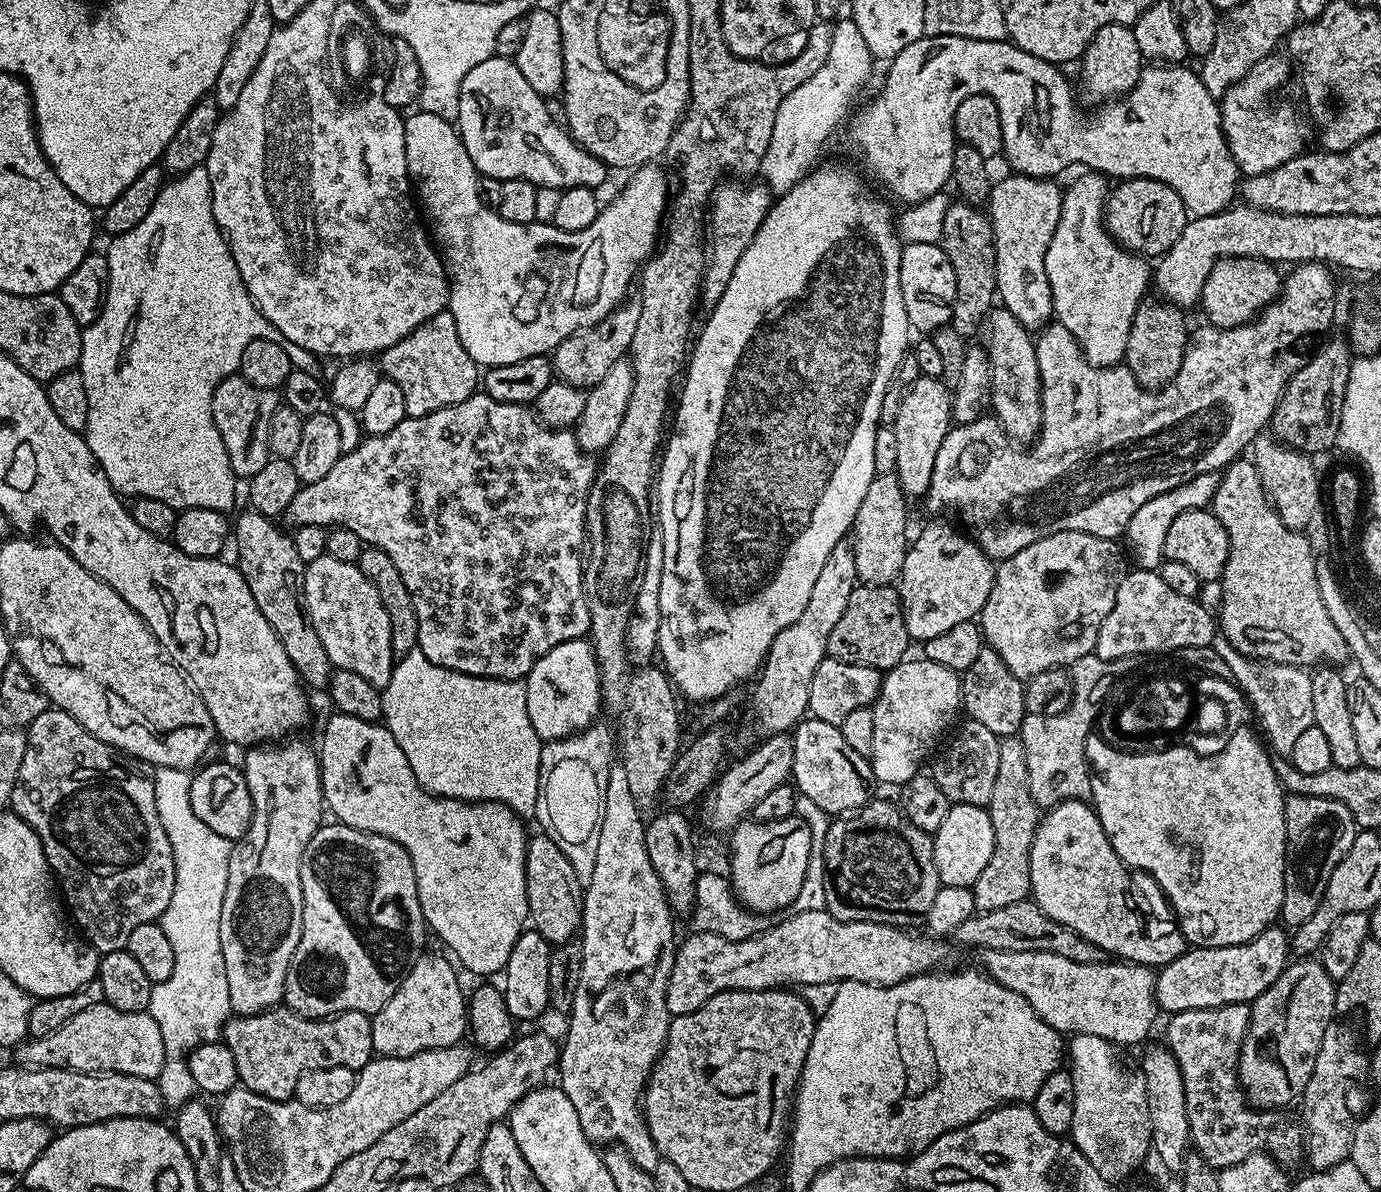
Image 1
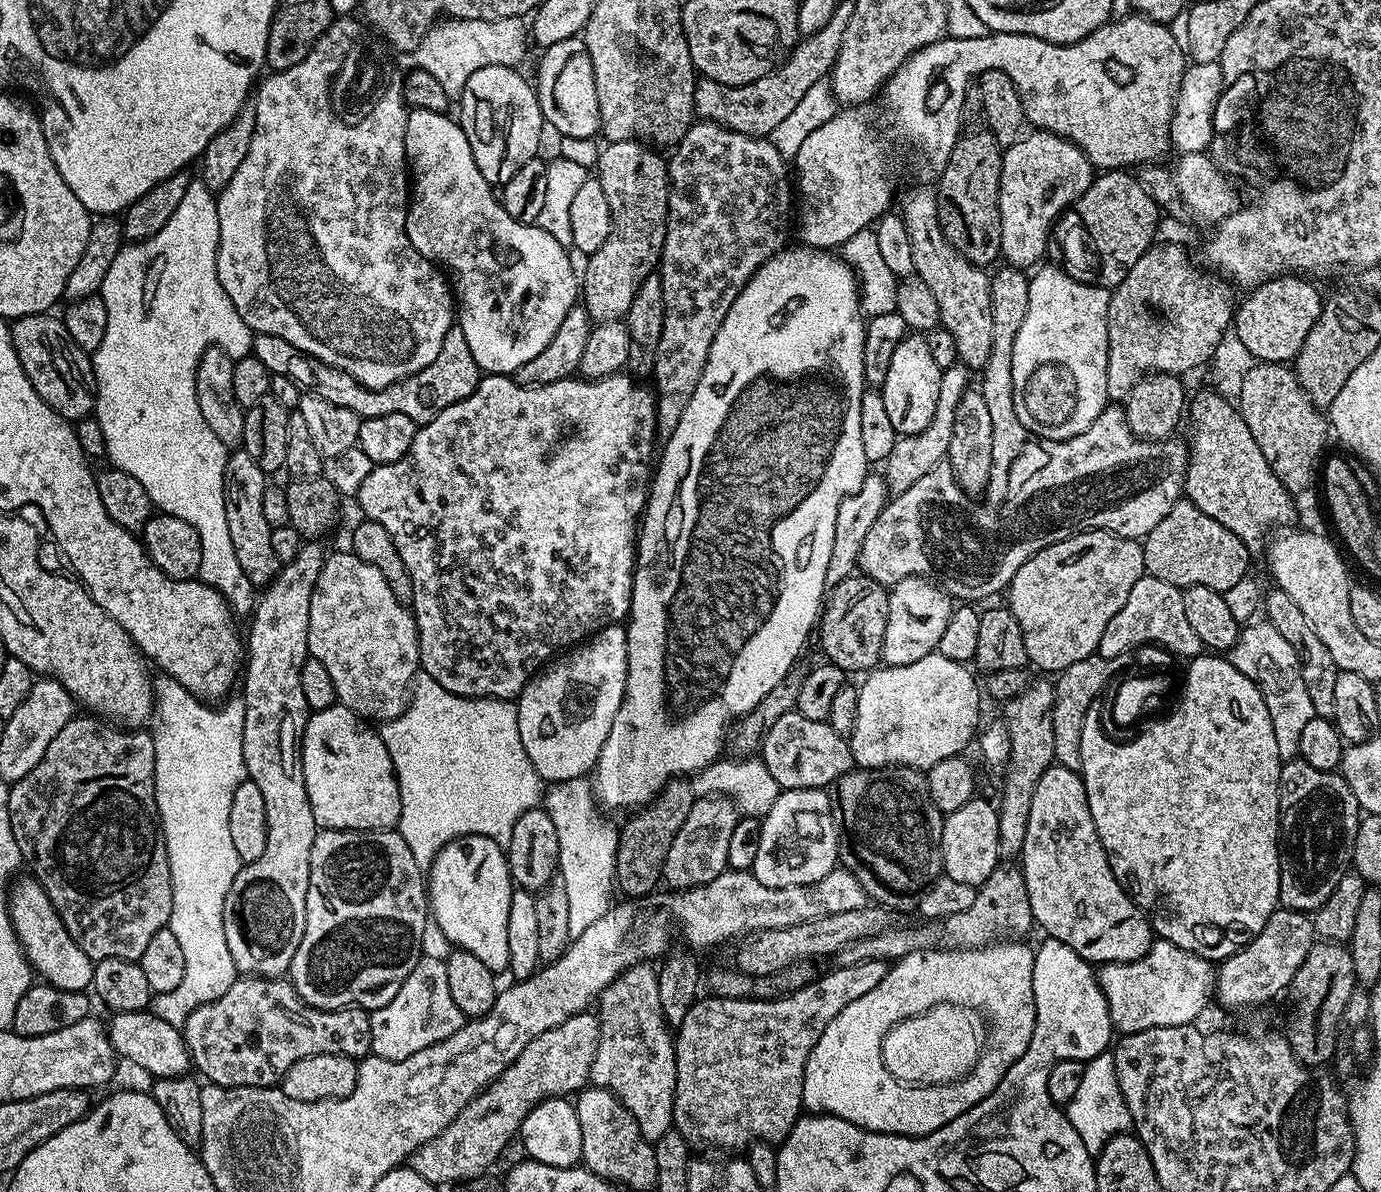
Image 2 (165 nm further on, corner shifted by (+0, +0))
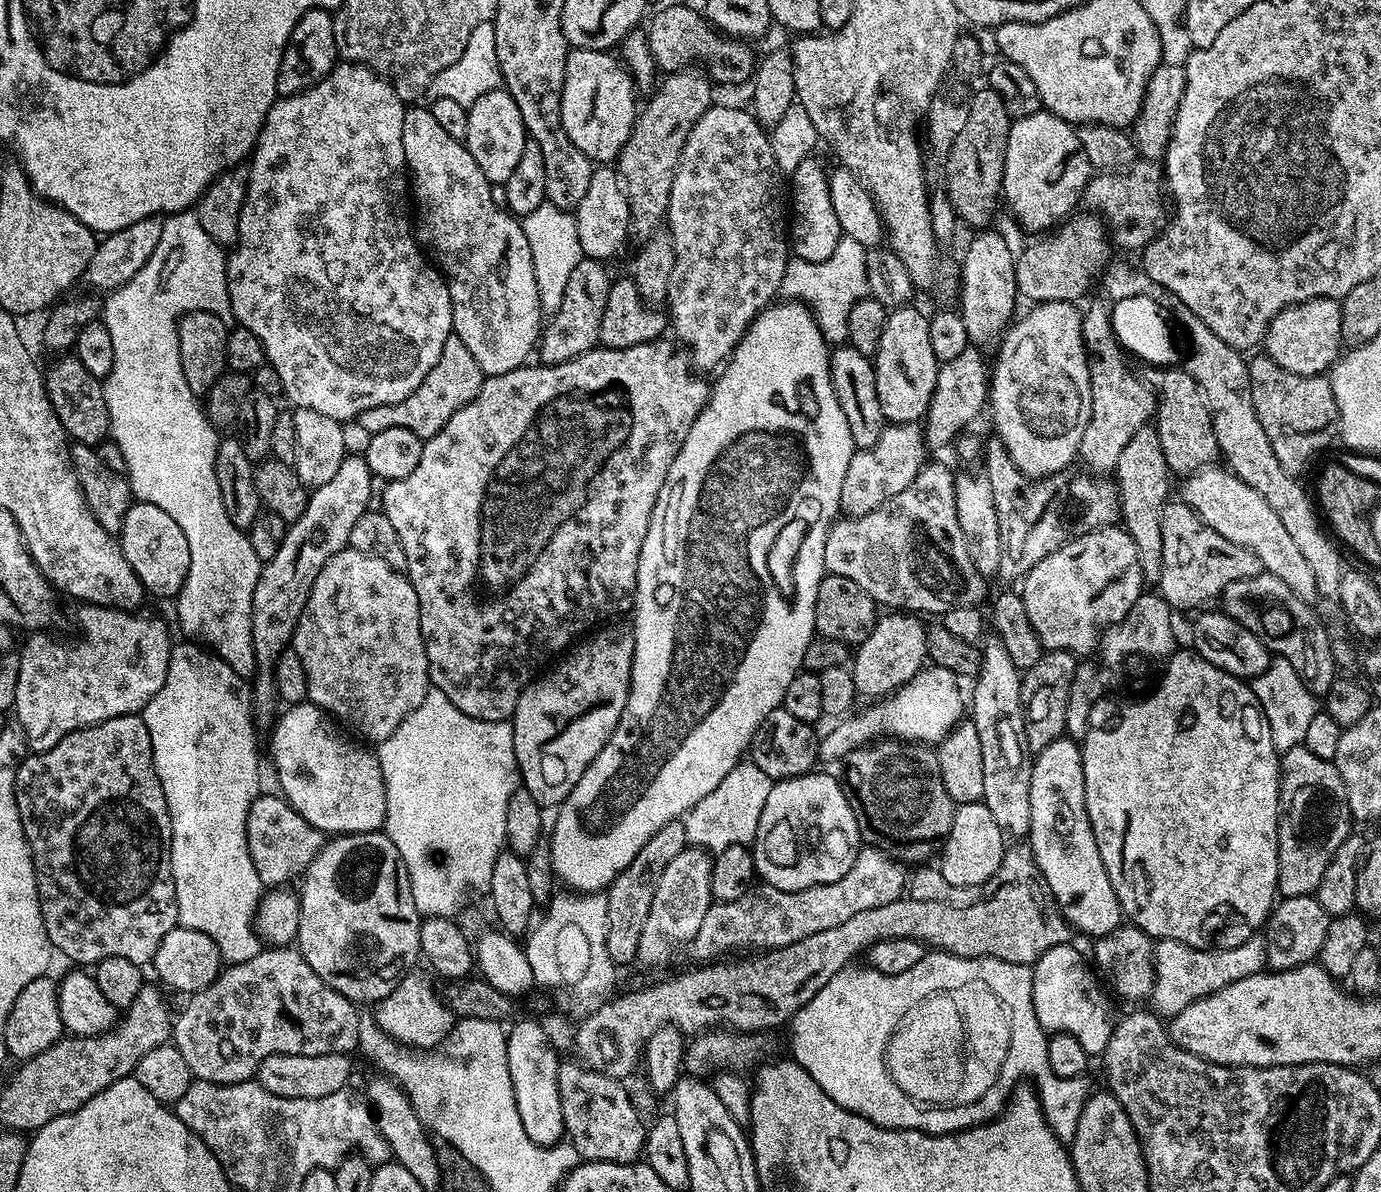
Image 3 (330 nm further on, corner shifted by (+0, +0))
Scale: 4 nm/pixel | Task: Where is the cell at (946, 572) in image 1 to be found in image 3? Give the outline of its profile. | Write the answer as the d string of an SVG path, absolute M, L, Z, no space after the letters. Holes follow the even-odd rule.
M892 610L884 615L877 619L874 630L870 630L870 638L855 649L850 664L854 686L861 697L889 697L918 675L928 660L928 633L925 625L920 625L921 617L903 610Z

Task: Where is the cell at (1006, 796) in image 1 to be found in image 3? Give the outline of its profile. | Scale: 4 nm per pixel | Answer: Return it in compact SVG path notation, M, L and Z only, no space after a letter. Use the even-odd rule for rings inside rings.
M1045 650L1023 673L1020 685L1022 686L1022 702L1024 703L1024 729L1029 753L1035 754L1046 750L1050 742L1061 739L1065 735L1066 706L1068 705L1068 691L1074 682L1074 670L1078 657L1066 650Z

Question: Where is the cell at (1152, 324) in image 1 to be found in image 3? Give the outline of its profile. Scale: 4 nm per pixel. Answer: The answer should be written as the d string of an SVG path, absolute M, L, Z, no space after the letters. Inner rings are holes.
M1146 426L1126 442L1122 454L1118 454L1118 462L1114 469L1114 481L1117 494L1120 496L1120 520L1125 532L1134 540L1138 548L1138 566L1142 566L1142 574L1149 585L1160 583L1162 574L1162 510L1169 503L1168 479L1170 473L1166 454L1162 454L1162 442L1158 438L1155 427Z

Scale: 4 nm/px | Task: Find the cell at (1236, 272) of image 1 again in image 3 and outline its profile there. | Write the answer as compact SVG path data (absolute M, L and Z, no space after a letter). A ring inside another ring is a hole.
M1314 298L1288 304L1270 322L1262 341L1263 351L1275 364L1299 376L1318 376L1335 365L1342 352L1342 310L1340 300Z

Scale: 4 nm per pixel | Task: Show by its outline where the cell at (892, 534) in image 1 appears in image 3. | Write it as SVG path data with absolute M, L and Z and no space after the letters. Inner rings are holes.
M969 346L958 358L937 367L934 394L923 425L924 443L929 449L948 448L965 431L964 424L978 419L983 408L985 411L990 400L990 364L984 361L983 354L979 347Z

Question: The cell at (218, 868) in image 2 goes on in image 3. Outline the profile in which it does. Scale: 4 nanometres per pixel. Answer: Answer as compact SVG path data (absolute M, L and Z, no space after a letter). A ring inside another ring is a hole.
M184 642L188 644L173 643L170 650L170 662L166 670L166 682L162 682L162 690L150 698L150 702L142 713L144 725L148 727L150 734L150 746L152 747L152 757L154 758L154 770L162 782L162 790L166 794L168 803L168 813L172 819L172 877L174 878L174 890L176 891L176 901L178 902L178 924L182 928L193 928L202 930L202 934L210 934L218 946L221 957L228 964L246 962L246 958L254 958L262 950L262 941L256 935L256 908L260 905L262 895L262 885L258 878L258 870L254 870L254 862L250 862L250 850L246 842L246 818L250 806L261 795L260 788L260 760L256 757L256 732L257 725L254 723L254 705L250 695L249 685L245 677L239 676L222 658L207 647L196 642Z

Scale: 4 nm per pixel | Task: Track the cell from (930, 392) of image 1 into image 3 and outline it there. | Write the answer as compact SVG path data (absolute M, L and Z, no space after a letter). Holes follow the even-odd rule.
M912 307L889 311L886 330L882 330L882 342L874 357L878 402L888 424L915 424L923 421L927 417L936 385L938 365L930 346L928 316Z

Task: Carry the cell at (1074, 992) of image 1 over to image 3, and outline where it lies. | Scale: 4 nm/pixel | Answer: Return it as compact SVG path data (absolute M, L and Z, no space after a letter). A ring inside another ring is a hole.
M1260 934L1233 948L1192 948L1177 940L1156 940L1154 947L1156 977L1150 1004L1164 1018L1177 1016L1198 998L1214 994L1222 990L1222 986L1238 982L1238 978L1250 978L1255 972L1265 971L1266 968L1267 946L1265 937Z

